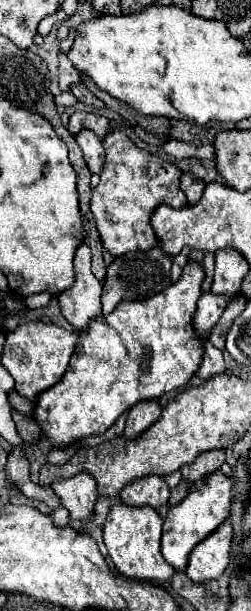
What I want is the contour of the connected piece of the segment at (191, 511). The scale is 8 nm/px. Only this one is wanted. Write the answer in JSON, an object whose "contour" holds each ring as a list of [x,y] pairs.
{"contour":[[[215,471],[215,473],[211,473],[209,481],[201,489],[189,493],[177,507],[169,509],[169,513],[163,521],[161,555],[175,571],[183,571],[187,567],[187,557],[193,551],[193,547],[197,543],[201,543],[207,535],[211,535],[215,531],[215,527],[221,525],[229,517],[231,487],[233,487],[233,481],[225,475],[221,475],[219,471]]]}

